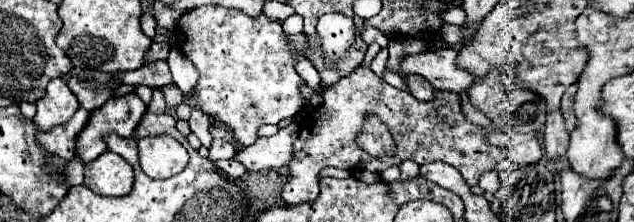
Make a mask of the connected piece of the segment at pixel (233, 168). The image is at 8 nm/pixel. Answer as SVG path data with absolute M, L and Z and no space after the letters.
M234 159L218 160L216 164L224 170L232 180L240 178L246 172L245 167Z

